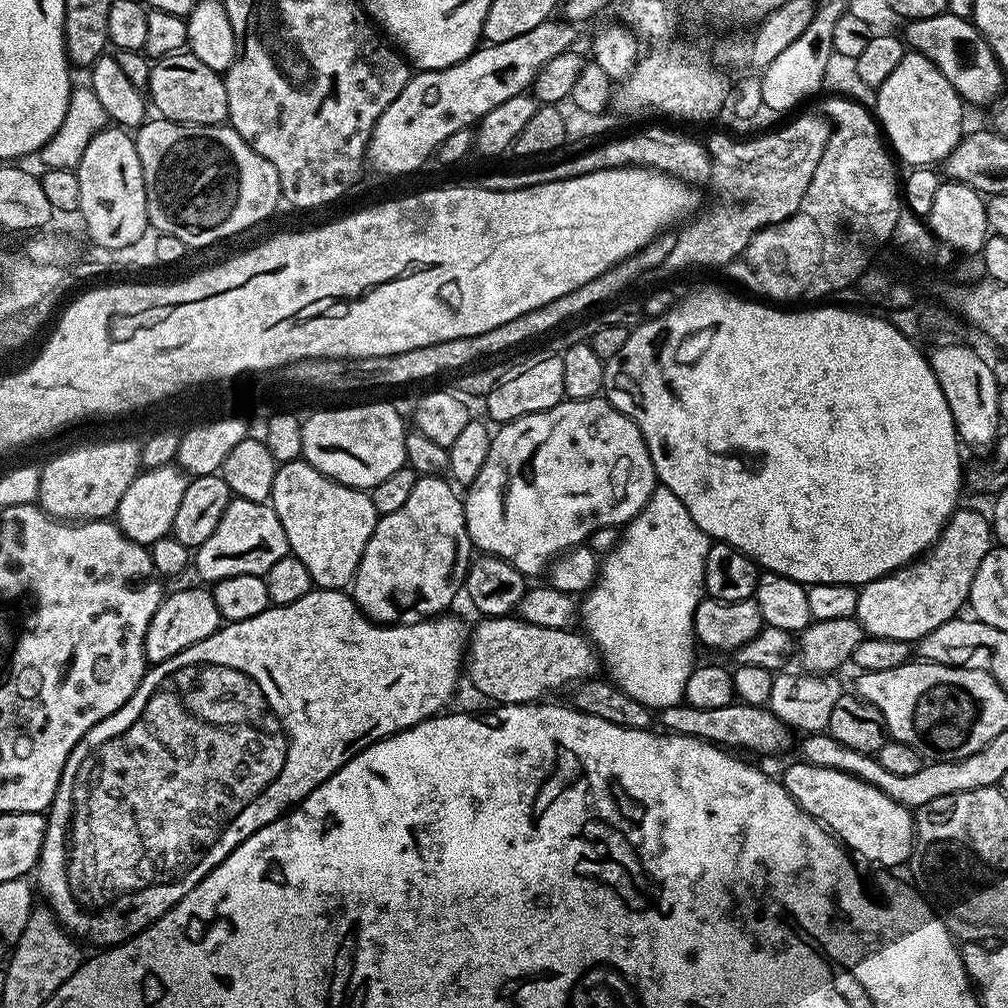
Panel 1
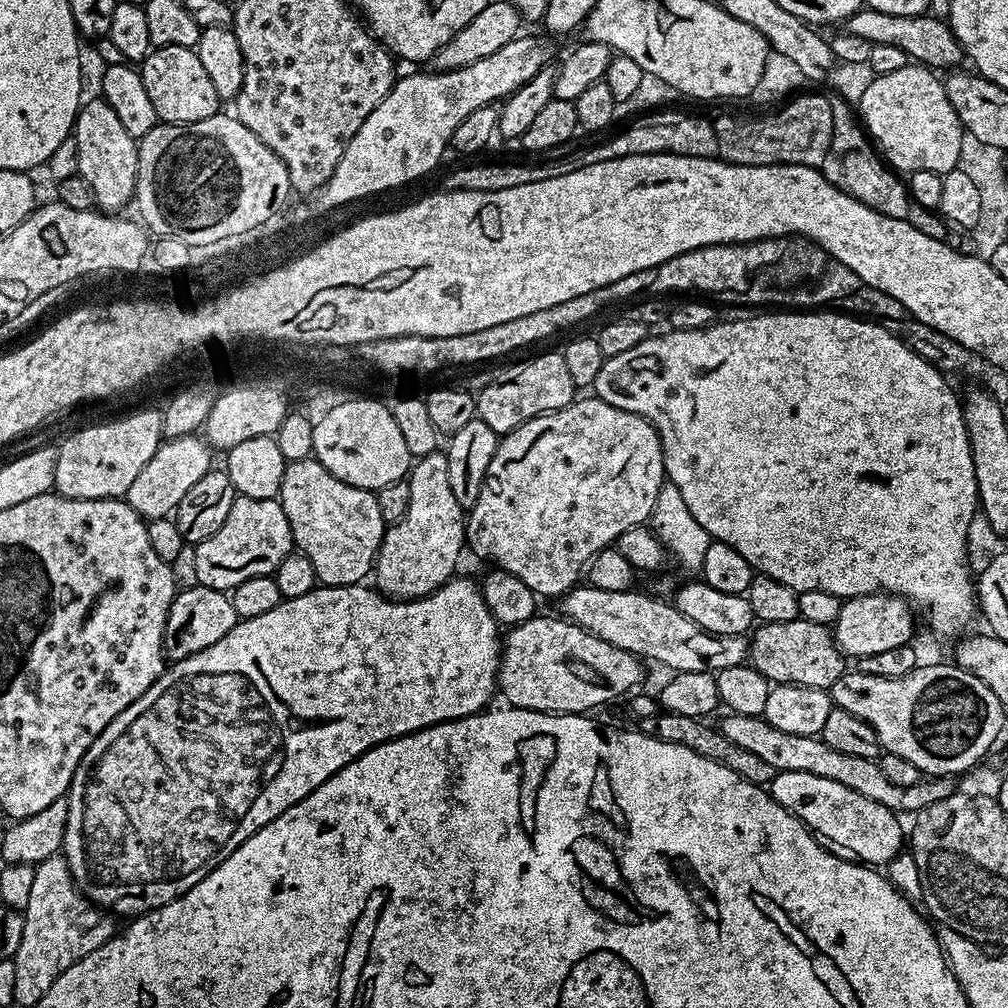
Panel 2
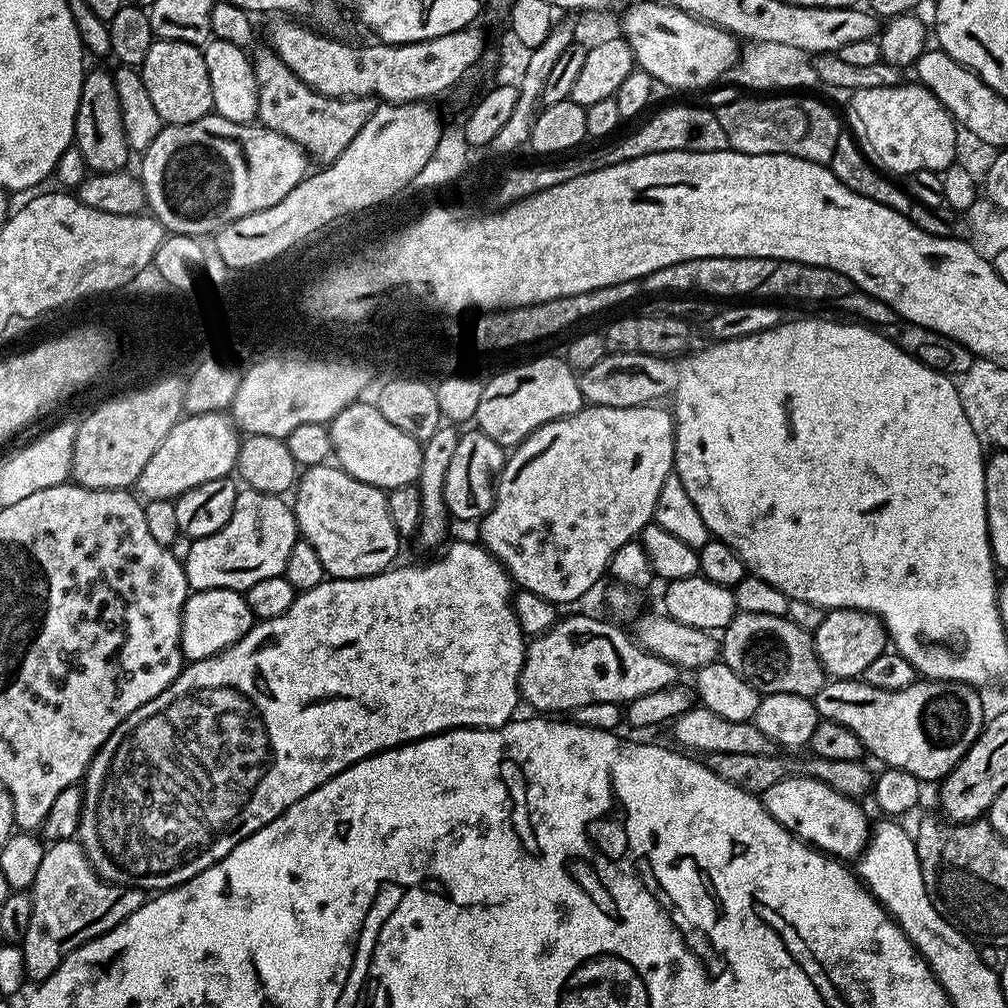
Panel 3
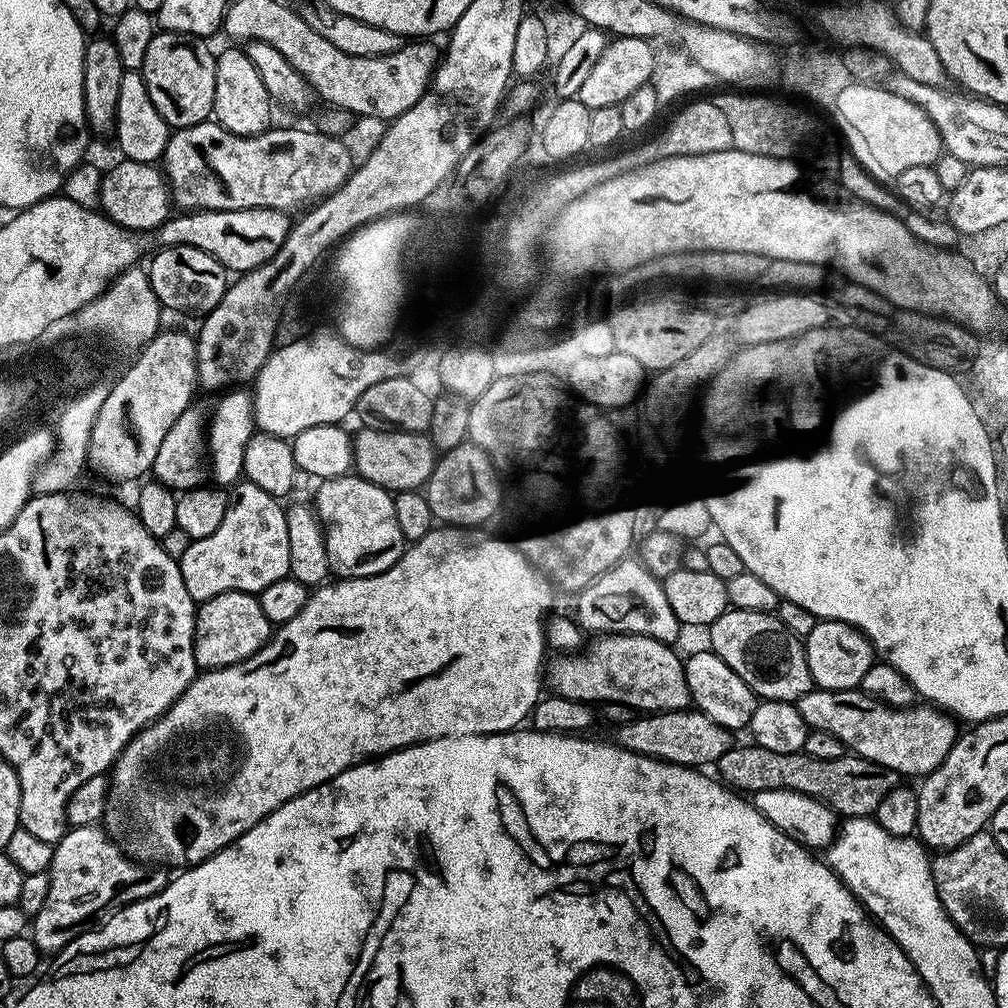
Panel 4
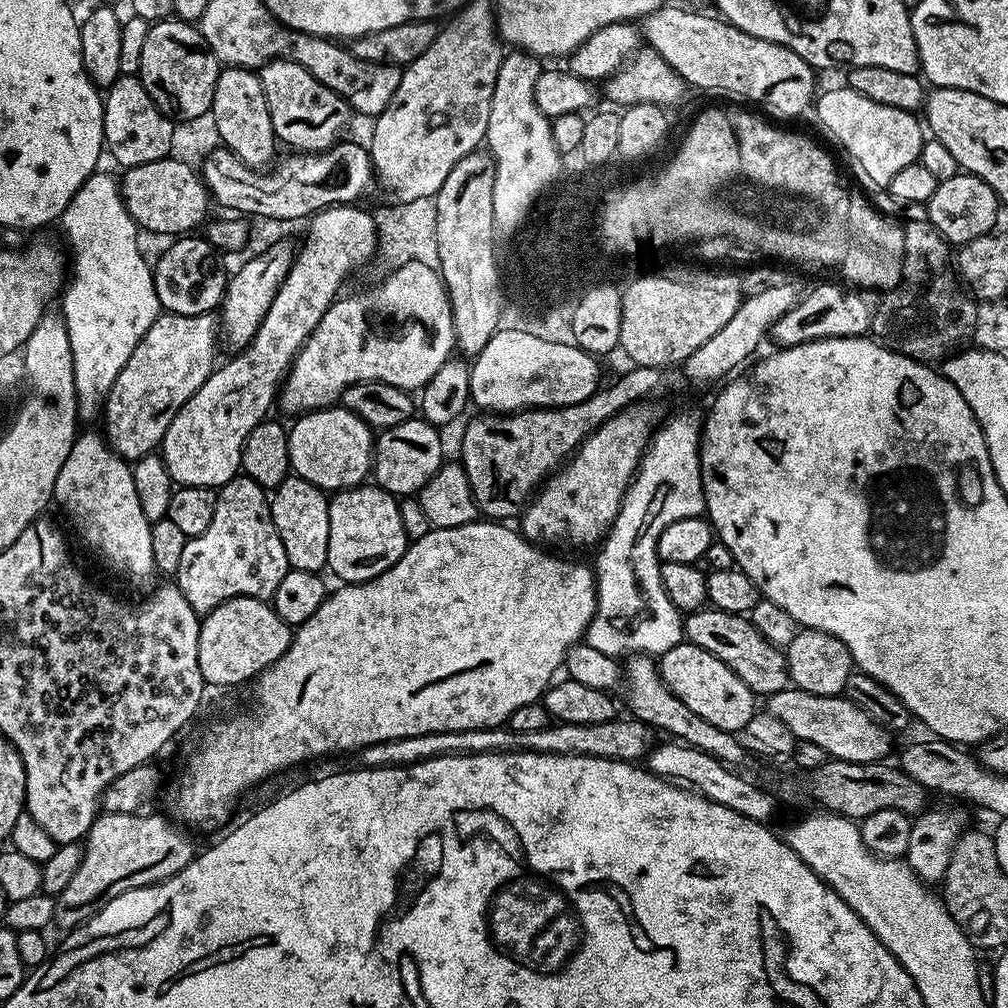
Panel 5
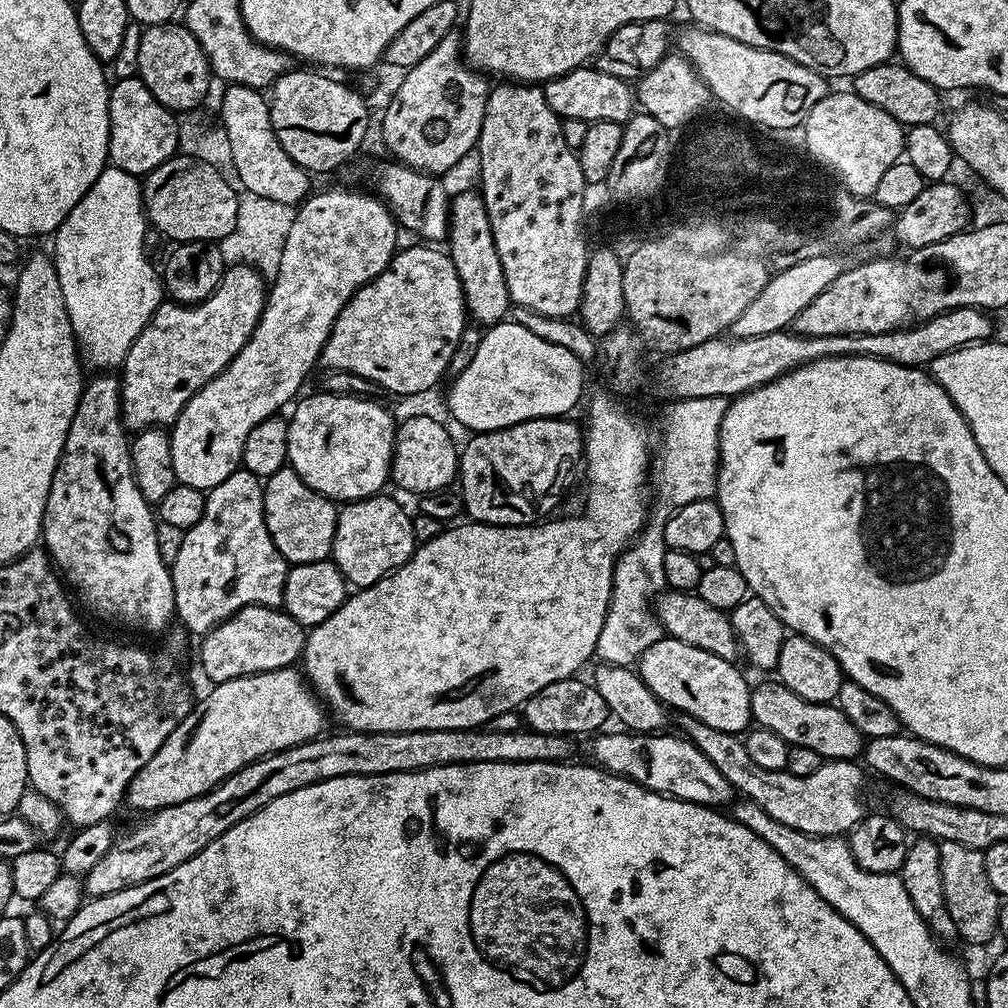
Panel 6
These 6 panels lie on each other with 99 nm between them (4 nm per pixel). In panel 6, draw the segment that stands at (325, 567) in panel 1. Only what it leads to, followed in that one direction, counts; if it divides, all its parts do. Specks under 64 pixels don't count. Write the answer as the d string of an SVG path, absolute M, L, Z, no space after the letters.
M385 494L347 501L336 513L331 559L349 585L365 588L408 561L418 547L412 516Z

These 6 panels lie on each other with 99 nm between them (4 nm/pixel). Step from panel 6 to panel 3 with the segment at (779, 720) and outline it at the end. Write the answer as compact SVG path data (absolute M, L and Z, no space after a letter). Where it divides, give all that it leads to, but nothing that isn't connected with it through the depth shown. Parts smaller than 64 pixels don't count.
M863 678L841 680L829 679L818 690L814 697L816 712L821 720L838 722L838 726L846 726L846 730L854 730L864 744L865 753L877 756L881 765L906 770L914 774L922 782L939 782L958 766L960 759L974 746L984 729L986 715L984 704L980 701L981 693L970 684L960 684L956 680L917 679L915 684L906 686L906 690L878 690L878 686L870 686Z

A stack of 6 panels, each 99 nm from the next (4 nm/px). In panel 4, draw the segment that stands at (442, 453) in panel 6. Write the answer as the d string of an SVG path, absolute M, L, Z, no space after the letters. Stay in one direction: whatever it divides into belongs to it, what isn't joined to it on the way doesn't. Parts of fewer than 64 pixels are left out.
M368 426L363 430L365 432L355 433L354 436L354 468L359 475L387 488L393 494L411 488L423 489L438 459L427 435L419 432L381 430L376 426Z

